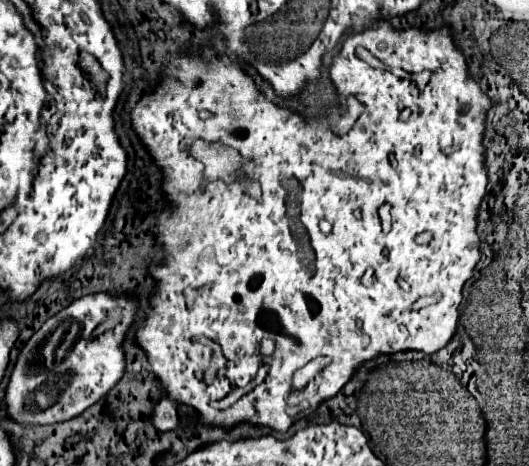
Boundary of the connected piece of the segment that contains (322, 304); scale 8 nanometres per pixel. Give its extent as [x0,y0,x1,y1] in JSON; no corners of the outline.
[132,22,490,432]

